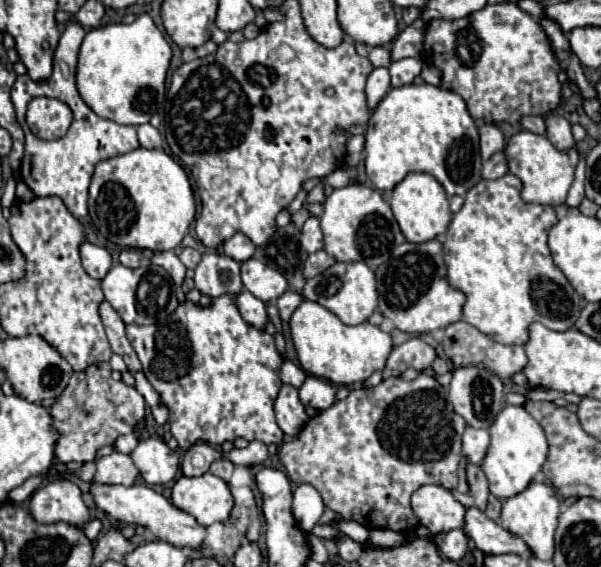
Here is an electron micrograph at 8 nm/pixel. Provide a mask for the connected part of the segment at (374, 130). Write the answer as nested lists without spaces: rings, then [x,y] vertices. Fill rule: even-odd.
[[[411,83],[393,87],[375,107],[365,133],[365,173],[371,183],[381,191],[391,191],[411,171],[433,175],[447,191],[447,195],[465,195],[475,183],[479,183],[481,155],[479,133],[471,119],[463,99],[447,89],[433,87],[429,83]]]

